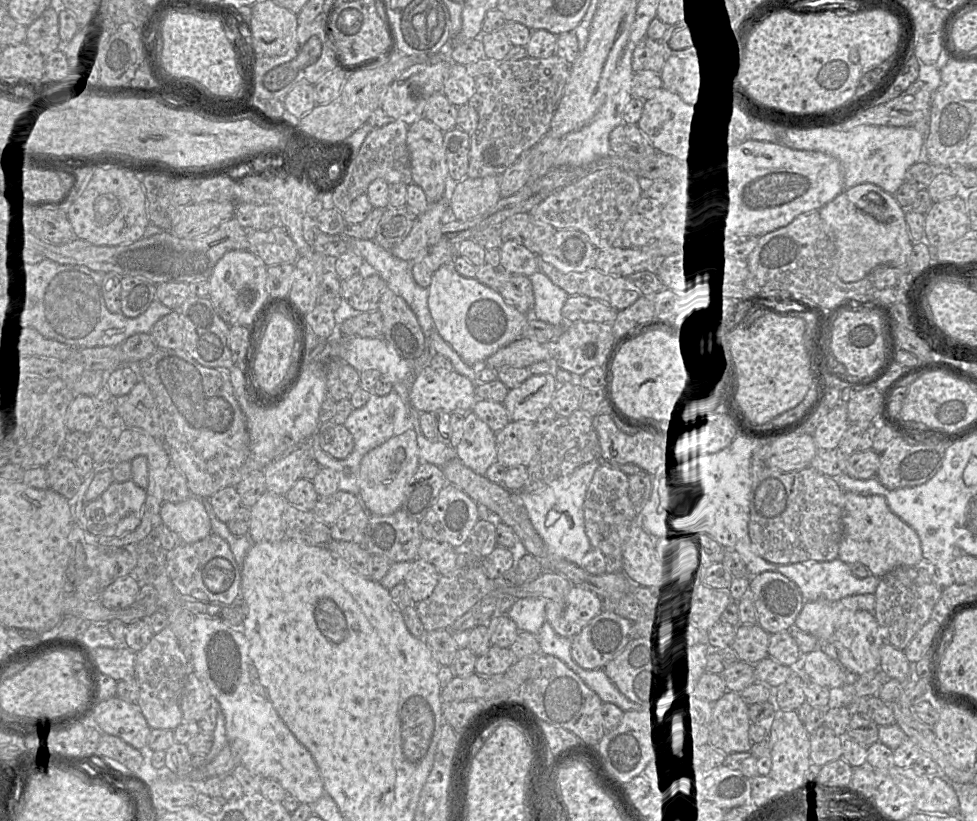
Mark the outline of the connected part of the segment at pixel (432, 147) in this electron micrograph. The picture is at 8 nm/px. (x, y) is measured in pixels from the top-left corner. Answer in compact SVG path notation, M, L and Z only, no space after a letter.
M422 118L409 125L407 132L407 148L410 158L412 181L425 192L427 199L433 203L445 201L449 208L449 200L453 190L453 183L448 173L443 145L444 132L434 123Z

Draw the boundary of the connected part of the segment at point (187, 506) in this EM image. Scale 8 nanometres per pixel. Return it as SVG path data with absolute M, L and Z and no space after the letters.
M190 496L177 503L164 502L160 518L178 535L182 543L196 543L213 533L206 499L197 496Z

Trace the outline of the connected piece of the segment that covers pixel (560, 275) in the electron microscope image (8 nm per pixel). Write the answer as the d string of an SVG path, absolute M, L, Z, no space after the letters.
M536 255L538 269L569 295L584 295L598 299L617 311L631 306L641 292L629 277L607 274L596 267L583 272L562 272Z

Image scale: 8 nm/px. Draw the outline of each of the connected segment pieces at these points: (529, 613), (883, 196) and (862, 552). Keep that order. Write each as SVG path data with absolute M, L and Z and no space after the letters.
M539 597L518 598L508 611L519 630L537 636L546 619L547 599Z
M860 184L844 189L836 198L819 209L819 215L834 235L837 248L837 275L843 282L857 282L879 266L906 267L913 250L913 242L908 234L906 210L893 194L874 184Z
M845 492L843 533L837 559L866 566L871 576L881 578L897 568L921 564L923 553L916 531L894 514L884 496Z

